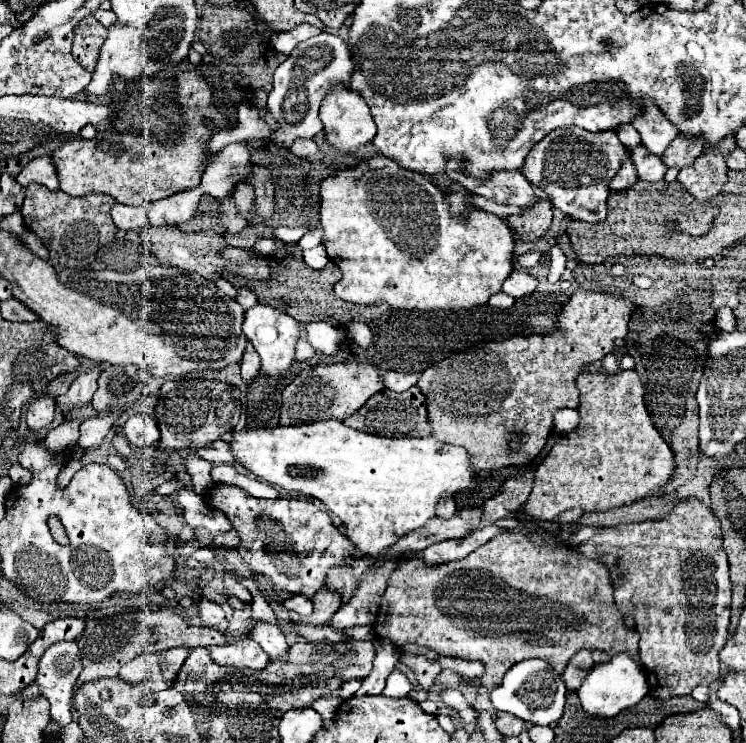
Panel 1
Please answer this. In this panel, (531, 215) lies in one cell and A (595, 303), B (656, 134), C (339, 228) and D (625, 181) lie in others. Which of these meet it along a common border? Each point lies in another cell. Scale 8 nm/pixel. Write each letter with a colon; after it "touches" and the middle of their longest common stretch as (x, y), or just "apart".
A: apart
B: apart
C: touches (510, 229)
D: apart

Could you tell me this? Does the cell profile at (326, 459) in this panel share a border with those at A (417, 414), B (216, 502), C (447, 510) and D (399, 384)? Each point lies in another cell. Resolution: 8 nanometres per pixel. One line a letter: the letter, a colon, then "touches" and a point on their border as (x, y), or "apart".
A: touches (383, 435)
B: touches (349, 540)
C: touches (440, 501)
D: apart

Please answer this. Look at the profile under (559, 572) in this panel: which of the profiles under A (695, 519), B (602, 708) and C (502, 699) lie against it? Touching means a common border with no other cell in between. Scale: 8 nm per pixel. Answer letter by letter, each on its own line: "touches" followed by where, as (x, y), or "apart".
A: touches (613, 588)
B: touches (626, 652)
C: touches (528, 659)

